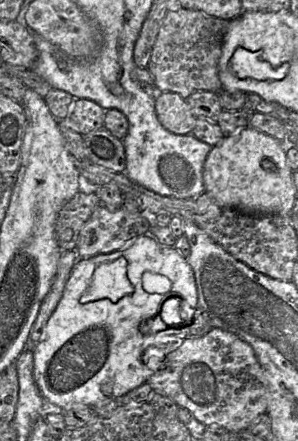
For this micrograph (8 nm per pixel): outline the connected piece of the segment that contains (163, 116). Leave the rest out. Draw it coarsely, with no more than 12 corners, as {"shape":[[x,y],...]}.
{"shape":[[159,93],[155,111],[171,133],[191,134],[196,117],[176,93]]}

